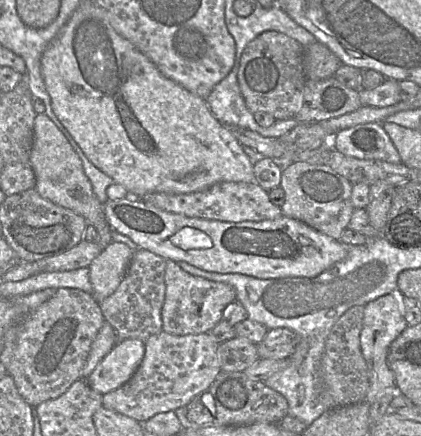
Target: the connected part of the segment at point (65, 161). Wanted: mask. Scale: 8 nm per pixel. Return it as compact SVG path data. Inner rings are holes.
M37 114L34 119L34 139L30 163L36 178L34 190L41 197L83 216L89 224L97 229L101 251L107 247L112 242L112 227L107 221L104 204L95 195L91 183L84 173L81 159L45 114Z

